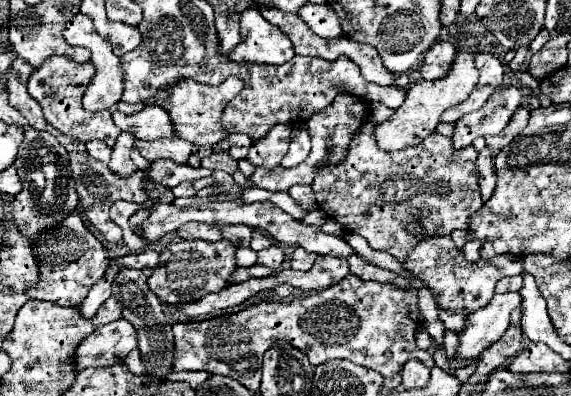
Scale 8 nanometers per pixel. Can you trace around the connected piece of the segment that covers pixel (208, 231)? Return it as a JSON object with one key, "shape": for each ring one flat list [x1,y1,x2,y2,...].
{"shape":[[191,222,191,224,185,224,185,228,179,228,179,236,183,240,207,240,207,242,223,240,223,234,219,228,209,224,199,224,199,222]]}

